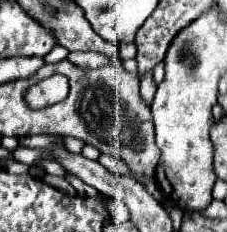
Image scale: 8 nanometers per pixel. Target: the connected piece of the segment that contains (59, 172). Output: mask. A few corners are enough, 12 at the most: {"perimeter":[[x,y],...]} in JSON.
{"perimeter":[[40,161],[46,173],[66,177],[66,169],[56,161]]}

